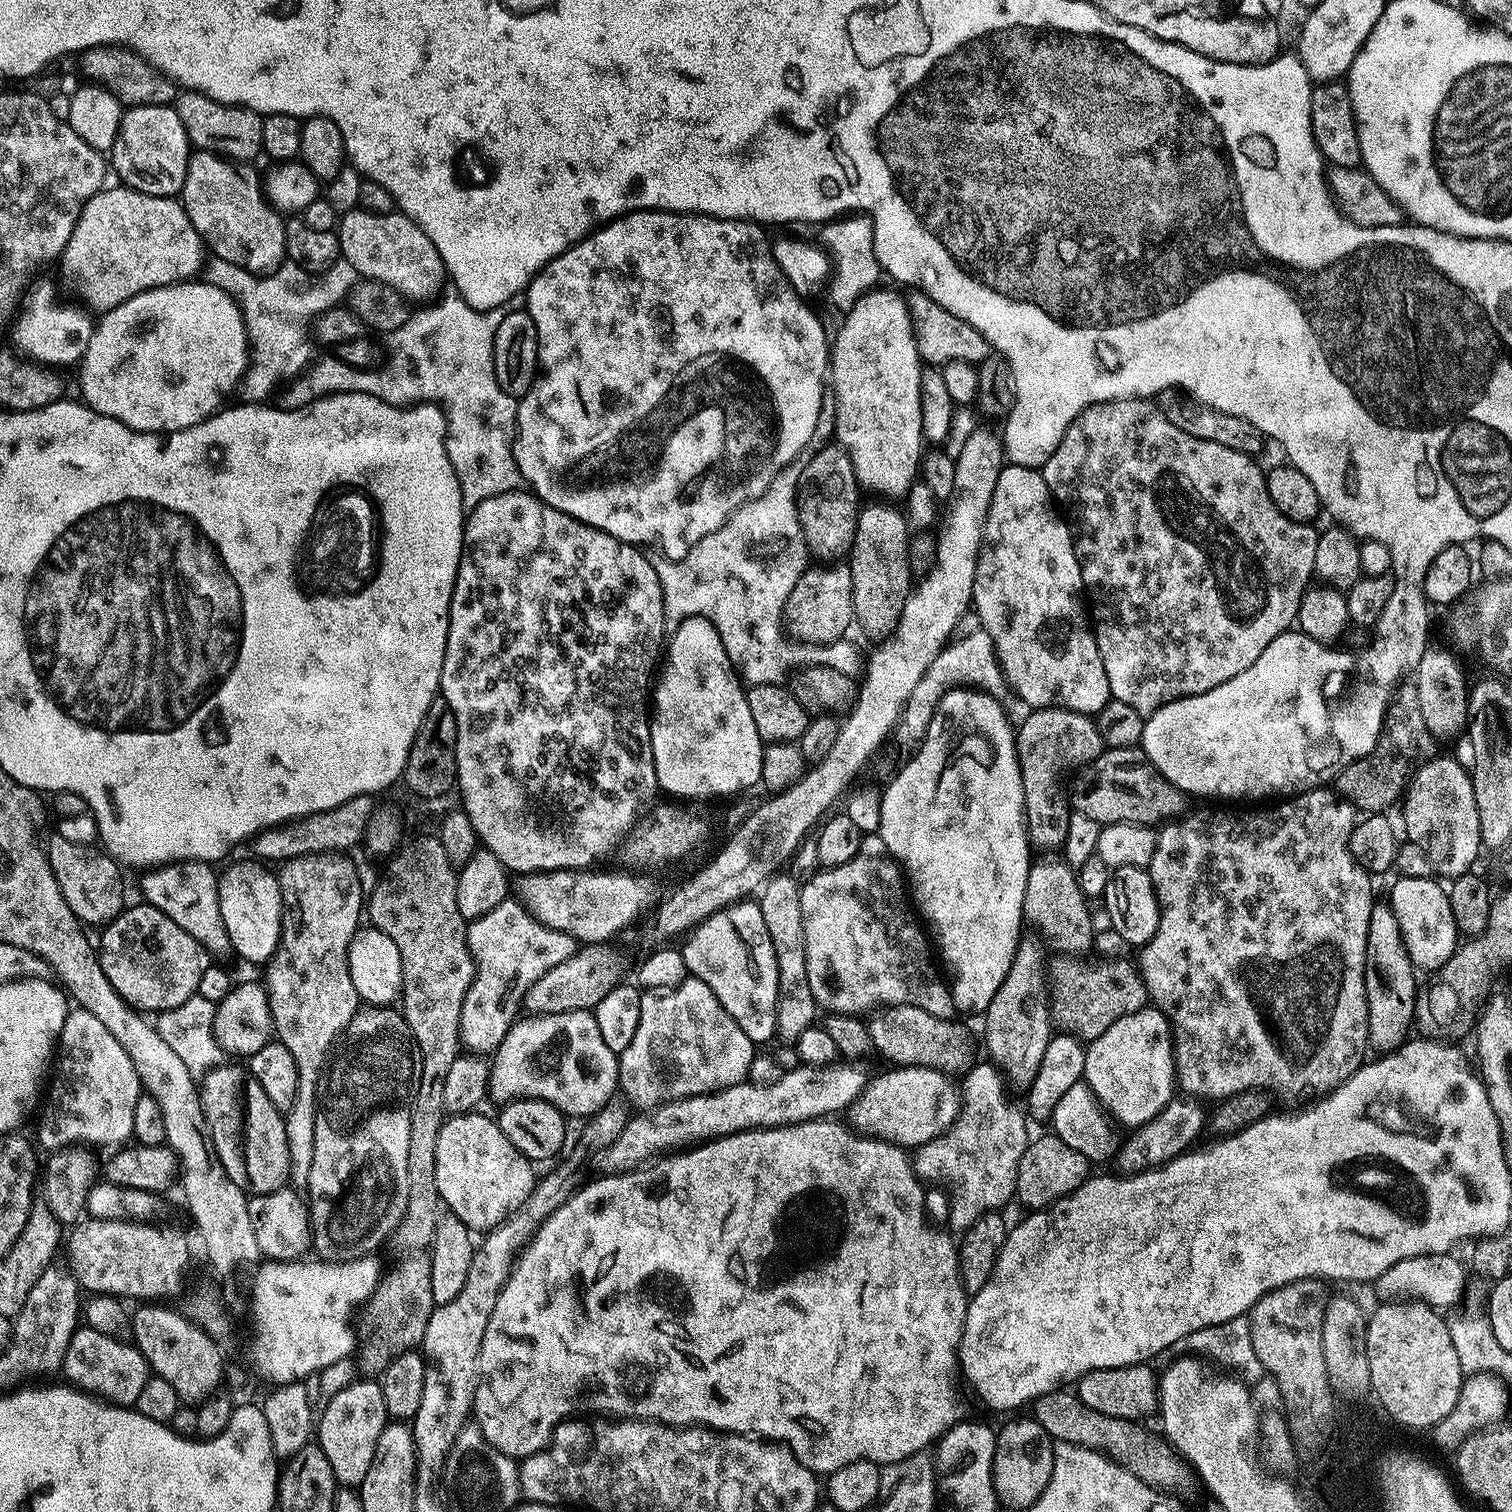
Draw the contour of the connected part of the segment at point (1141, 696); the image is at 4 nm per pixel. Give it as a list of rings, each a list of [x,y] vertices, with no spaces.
[[[1148,398],[1107,400],[1101,404],[1092,404],[1066,429],[1062,442],[1054,450],[1054,454],[1050,454],[1050,458],[1044,463],[1042,471],[1046,486],[1052,491],[1053,497],[1060,498],[1060,496],[1064,496],[1065,502],[1072,507],[1072,512],[1076,515],[1076,524],[1074,520],[1076,557],[1080,563],[1080,573],[1084,579],[1086,596],[1090,601],[1090,623],[1096,633],[1098,650],[1102,654],[1102,666],[1106,670],[1106,678],[1110,682],[1112,699],[1118,702],[1126,702],[1127,705],[1132,706],[1142,717],[1147,718],[1151,716],[1163,704],[1181,700],[1183,696],[1197,696],[1214,686],[1222,686],[1222,682],[1234,678],[1234,674],[1242,674],[1242,670],[1246,670],[1250,666],[1254,666],[1254,662],[1258,662],[1258,654],[1262,654],[1262,650],[1266,650],[1266,646],[1270,646],[1270,642],[1274,642],[1274,638],[1285,635],[1291,629],[1288,627],[1293,627],[1296,624],[1300,599],[1304,596],[1304,589],[1309,587],[1311,580],[1308,579],[1313,579],[1316,570],[1314,566],[1314,550],[1316,549],[1318,532],[1312,524],[1299,524],[1290,518],[1286,518],[1277,510],[1274,502],[1270,502],[1270,494],[1266,490],[1266,482],[1264,481],[1266,475],[1265,469],[1263,467],[1260,469],[1256,464],[1259,463],[1253,457],[1247,456],[1246,454],[1238,454],[1238,450],[1230,450],[1227,446],[1222,446],[1218,442],[1206,442],[1202,438],[1194,438],[1194,434],[1186,434],[1186,430],[1178,430],[1178,426],[1174,426],[1174,422],[1170,422],[1168,415],[1160,411],[1159,407]]]

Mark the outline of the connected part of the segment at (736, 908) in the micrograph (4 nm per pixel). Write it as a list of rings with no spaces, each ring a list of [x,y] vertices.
[[[737,902],[729,904],[720,912],[715,912],[687,933],[682,951],[689,973],[695,979],[706,982],[710,990],[722,1002],[726,1014],[734,1018],[739,1035],[756,1044],[764,1044],[771,1036],[777,1035],[776,1003],[778,1002],[778,962],[774,958],[774,946],[770,946],[770,934],[766,931],[766,921],[756,902]]]

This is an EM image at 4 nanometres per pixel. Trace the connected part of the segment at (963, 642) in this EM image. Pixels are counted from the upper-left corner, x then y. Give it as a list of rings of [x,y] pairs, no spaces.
[[[979,631],[960,639],[953,639],[944,645],[938,658],[930,664],[930,670],[922,676],[922,682],[914,686],[914,694],[906,702],[906,706],[900,715],[900,721],[896,723],[894,729],[894,740],[897,740],[902,747],[907,750],[915,749],[924,740],[926,730],[936,713],[938,702],[952,688],[959,686],[975,686],[985,692],[989,692],[994,699],[1004,708],[1004,713],[1013,726],[1019,726],[1030,718],[1033,708],[1028,705],[1026,698],[1022,698],[1008,684],[1008,679],[1004,677],[1004,671],[1000,665],[1000,659],[996,656],[994,642],[990,634]]]

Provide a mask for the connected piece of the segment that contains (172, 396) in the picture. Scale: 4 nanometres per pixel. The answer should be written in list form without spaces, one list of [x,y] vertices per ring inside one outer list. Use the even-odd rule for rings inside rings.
[[[181,282],[168,284],[165,288],[151,288],[126,302],[122,302],[117,308],[103,313],[95,321],[92,329],[92,337],[86,346],[84,356],[80,359],[78,371],[80,371],[80,392],[83,403],[93,408],[98,414],[106,414],[126,426],[130,426],[136,432],[158,432],[167,434],[169,432],[181,432],[195,424],[201,424],[214,412],[219,412],[225,403],[224,396],[237,391],[238,385],[243,381],[245,372],[248,371],[250,363],[250,345],[248,335],[244,329],[244,315],[240,313],[239,306],[231,296],[218,286],[207,282]]]

